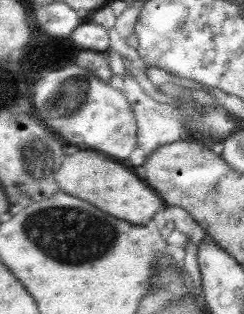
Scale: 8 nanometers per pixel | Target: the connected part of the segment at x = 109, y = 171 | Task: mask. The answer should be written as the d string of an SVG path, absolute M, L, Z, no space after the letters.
M76 151L72 155L66 155L53 178L62 193L80 197L96 209L130 225L145 226L154 213L165 207L157 193L142 179L134 177L126 167L108 161L102 153L96 151Z

